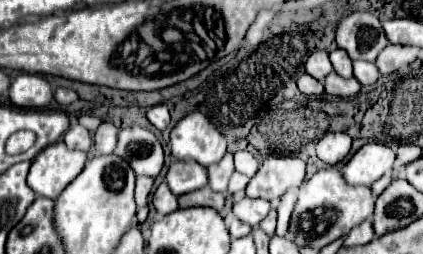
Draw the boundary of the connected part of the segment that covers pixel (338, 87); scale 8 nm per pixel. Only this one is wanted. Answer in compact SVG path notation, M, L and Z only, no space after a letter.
M330 73L326 79L324 79L324 89L328 95L336 95L336 97L352 97L360 91L360 85L358 81L354 81L354 77L350 79L344 79L344 77L338 77L338 73Z

